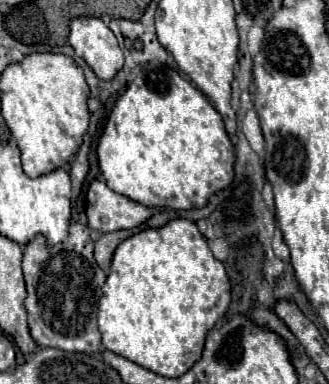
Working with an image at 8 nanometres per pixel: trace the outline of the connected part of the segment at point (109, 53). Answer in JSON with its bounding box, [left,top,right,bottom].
[69,18,123,80]

